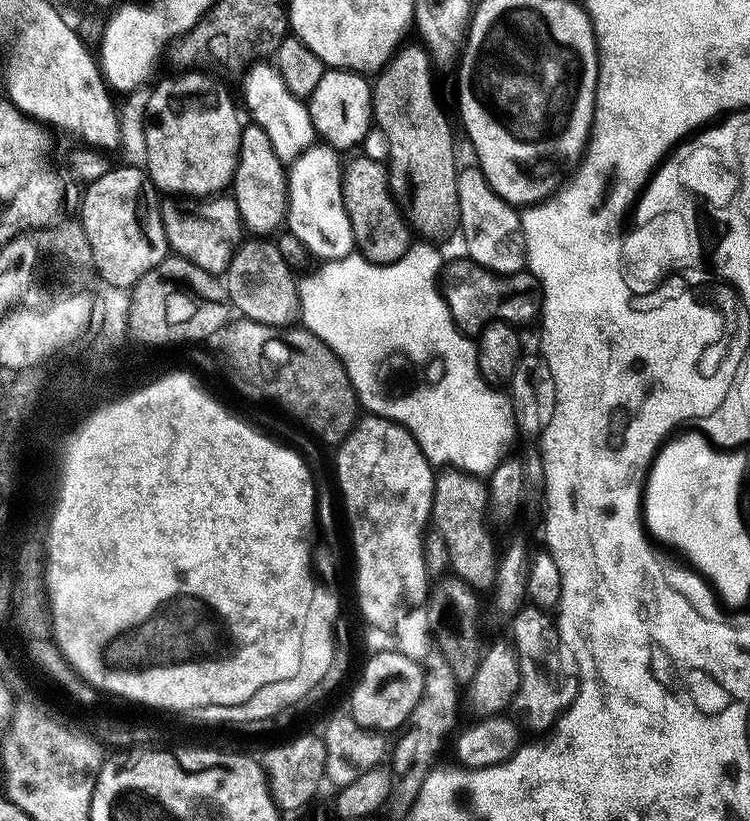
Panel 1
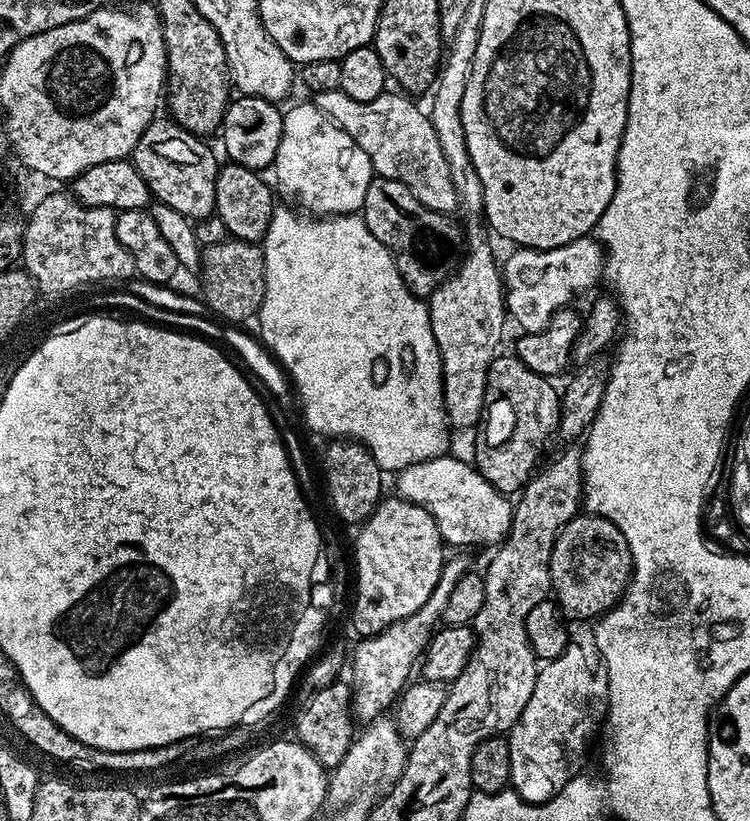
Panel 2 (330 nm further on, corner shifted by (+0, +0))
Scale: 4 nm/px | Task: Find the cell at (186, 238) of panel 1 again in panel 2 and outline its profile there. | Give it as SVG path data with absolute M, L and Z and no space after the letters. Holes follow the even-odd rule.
M157 118L142 130L131 161L159 203L178 210L187 220L204 220L216 210L216 176L220 164L201 137L187 132L171 118Z

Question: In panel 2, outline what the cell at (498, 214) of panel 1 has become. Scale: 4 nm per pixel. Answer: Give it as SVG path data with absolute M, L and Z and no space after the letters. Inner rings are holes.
M595 238L575 240L557 248L517 247L502 260L507 315L516 319L521 333L542 331L556 311L569 307L579 292L603 277L604 258L604 249Z

